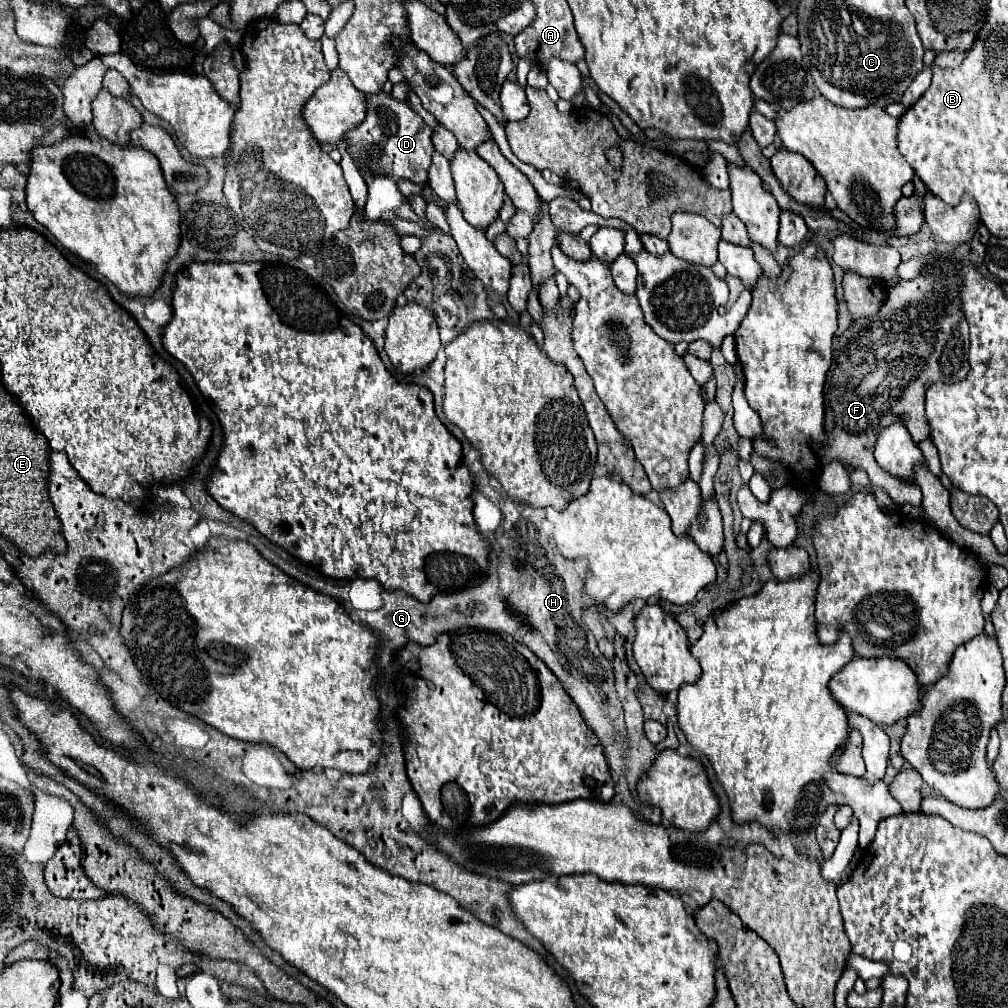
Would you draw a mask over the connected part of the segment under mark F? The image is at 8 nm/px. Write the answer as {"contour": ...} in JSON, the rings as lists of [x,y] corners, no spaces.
{"contour":[[[941,259],[935,267],[927,267],[921,277],[913,281],[901,281],[899,285],[889,289],[887,303],[873,319],[855,321],[841,337],[833,353],[833,363],[827,373],[825,383],[825,433],[829,443],[821,447],[821,463],[829,465],[831,461],[841,461],[853,469],[863,469],[871,483],[887,491],[897,504],[922,504],[921,490],[917,485],[901,481],[881,469],[873,459],[873,447],[879,431],[893,423],[905,423],[915,443],[929,437],[929,427],[923,411],[925,401],[925,385],[933,385],[937,381],[957,383],[969,373],[969,327],[959,309],[959,283],[955,269],[955,261]]]}

